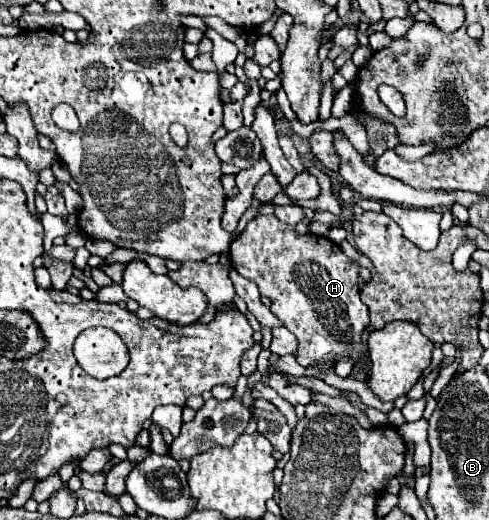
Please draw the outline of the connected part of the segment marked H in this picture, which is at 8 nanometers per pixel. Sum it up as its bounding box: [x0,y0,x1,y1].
[229,215,371,379]

